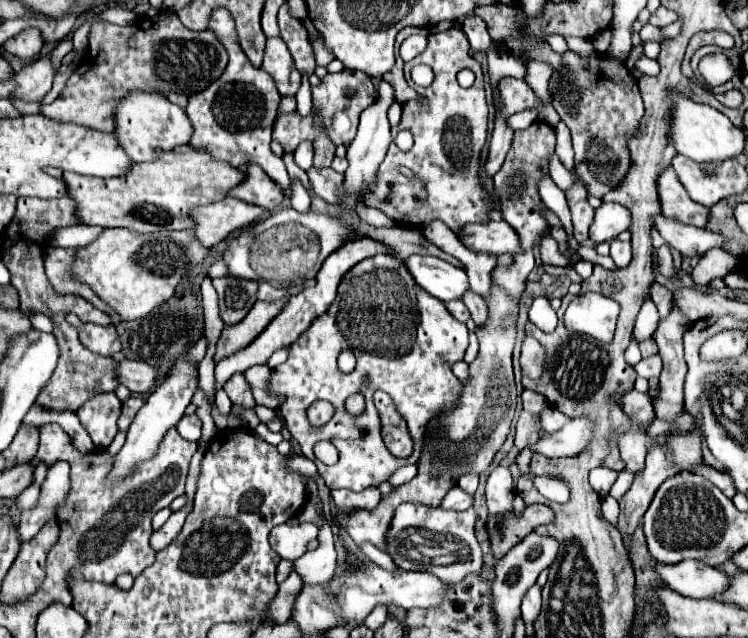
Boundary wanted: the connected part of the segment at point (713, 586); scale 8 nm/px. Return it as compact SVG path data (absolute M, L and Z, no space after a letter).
M694 559L682 561L680 565L658 565L656 571L670 589L694 599L714 599L722 595L732 581L722 569Z

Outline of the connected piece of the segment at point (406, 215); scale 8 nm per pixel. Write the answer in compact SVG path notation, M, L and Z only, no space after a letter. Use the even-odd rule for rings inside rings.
M456 27L428 35L428 47L404 65L404 75L408 85L420 95L420 99L406 101L402 105L402 121L392 127L392 137L398 131L410 129L414 135L414 147L404 153L390 143L386 159L376 171L376 185L368 195L368 207L376 207L386 213L394 223L424 227L434 219L444 221L456 235L468 223L488 223L494 201L486 193L480 181L480 155L488 135L488 105L484 95L482 67L470 57L470 45L464 33ZM426 63L434 71L434 81L430 87L420 87L412 81L412 65ZM462 69L472 69L476 81L472 87L464 89L458 85L456 75ZM398 167L412 169L418 179L408 179L398 173Z

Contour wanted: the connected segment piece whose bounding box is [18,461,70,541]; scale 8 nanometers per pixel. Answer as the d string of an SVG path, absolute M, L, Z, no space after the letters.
M56 461L50 465L44 483L40 485L40 497L34 509L22 511L18 533L22 541L32 539L42 525L56 519L58 507L64 505L70 491L70 465L68 461Z

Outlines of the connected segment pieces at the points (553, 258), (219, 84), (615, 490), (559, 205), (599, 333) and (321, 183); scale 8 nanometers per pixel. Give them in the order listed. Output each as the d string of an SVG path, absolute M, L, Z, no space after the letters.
M544 239L542 247L540 247L540 255L544 263L552 263L552 265L568 265L568 261L564 259L564 255L558 251L558 243L554 239Z
M216 9L212 13L210 27L224 47L228 49L230 61L226 71L218 81L214 81L202 93L190 97L186 113L194 125L194 135L190 145L196 149L206 149L218 161L228 161L232 167L242 167L244 163L258 163L282 189L290 185L282 157L276 157L270 151L272 125L276 121L276 109L280 103L280 93L276 83L264 69L256 69L244 51L240 49L234 33L234 21L226 9Z
M620 471L620 473L618 473L616 483L614 483L614 485L612 485L612 489L610 489L610 495L618 501L618 499L620 499L628 489L630 489L632 481L634 481L632 473L628 473L628 471Z
M544 175L538 181L538 195L540 195L542 203L552 210L559 219L562 219L566 233L572 233L571 214L566 197L564 197L564 191L558 189L558 185L550 179L550 175Z
M582 293L574 297L564 313L564 325L576 333L586 333L602 343L610 343L616 329L620 305L602 293Z
M308 169L308 177L312 181L312 189L324 201L336 205L340 201L340 193L344 191L344 175L336 173L334 169Z

